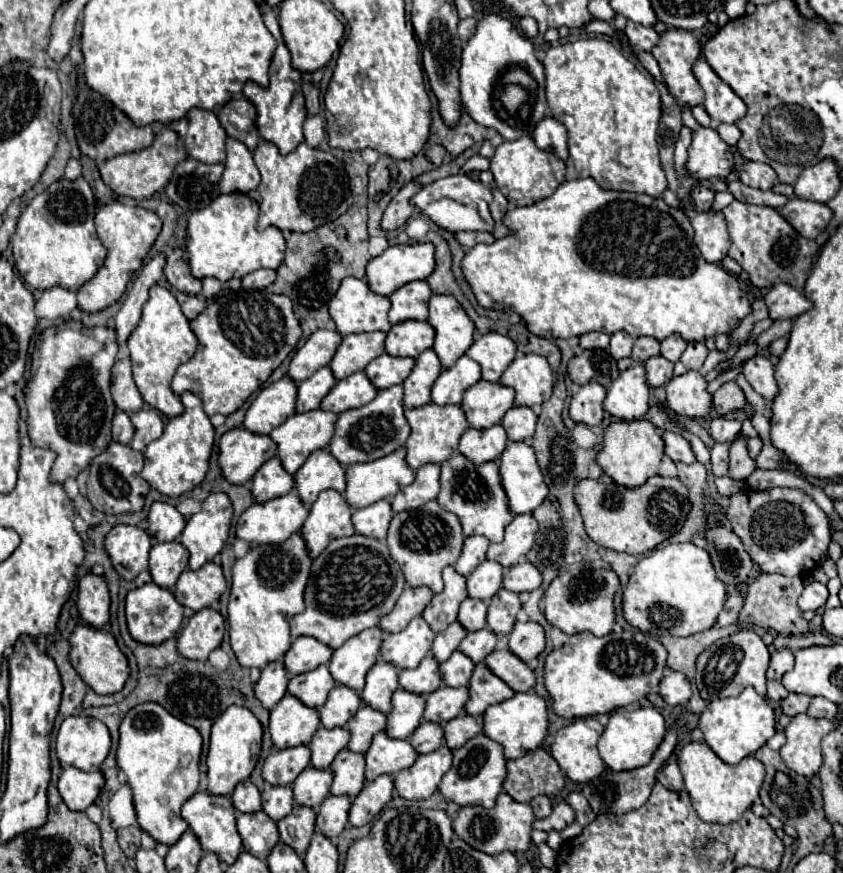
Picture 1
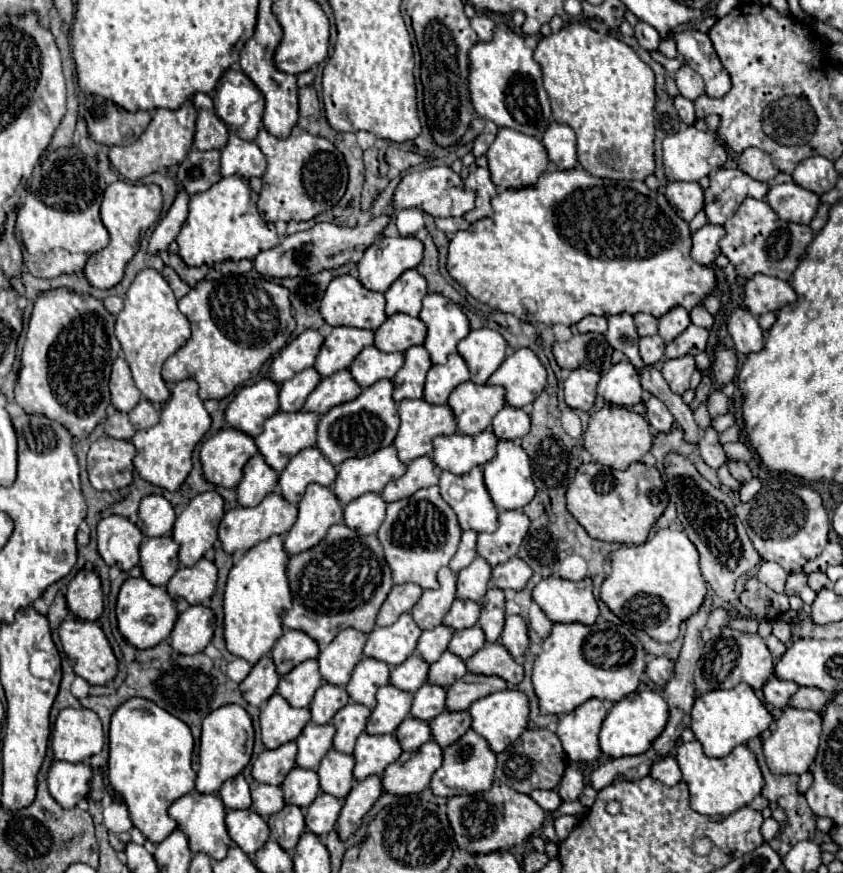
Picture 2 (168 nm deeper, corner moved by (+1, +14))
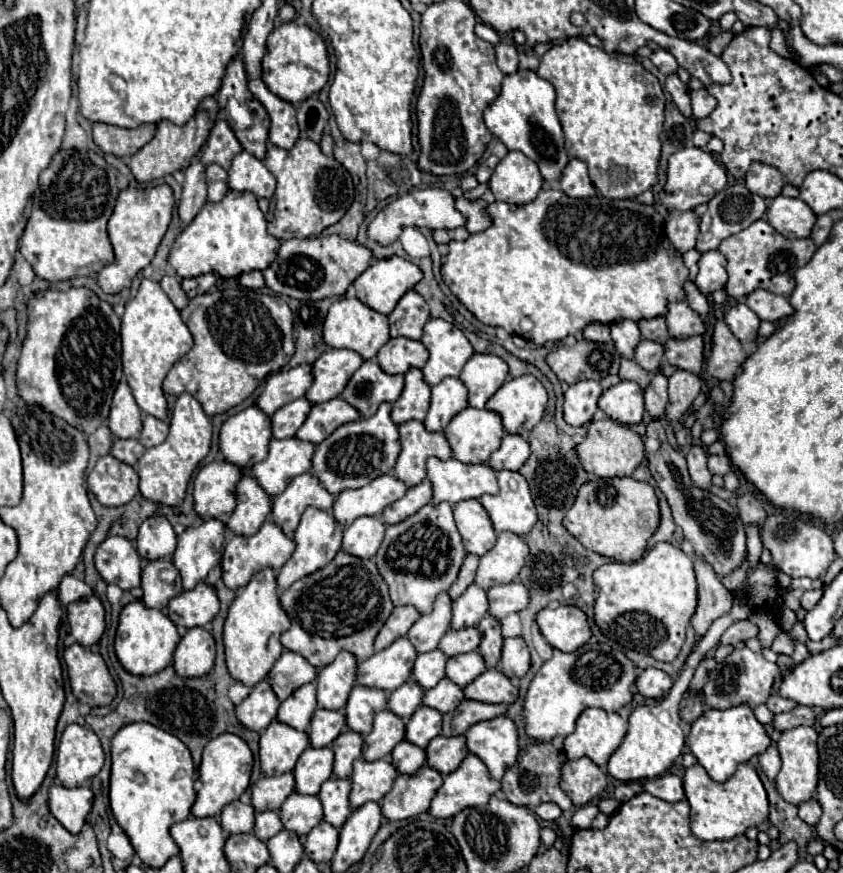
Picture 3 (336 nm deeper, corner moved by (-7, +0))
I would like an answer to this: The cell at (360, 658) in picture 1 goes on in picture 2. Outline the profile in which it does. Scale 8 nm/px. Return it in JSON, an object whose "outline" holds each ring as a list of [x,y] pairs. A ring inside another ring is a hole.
{"outline":[[[344,628],[338,636],[318,654],[320,674],[324,682],[346,686],[350,682],[354,666],[364,656],[366,634],[354,628]]]}

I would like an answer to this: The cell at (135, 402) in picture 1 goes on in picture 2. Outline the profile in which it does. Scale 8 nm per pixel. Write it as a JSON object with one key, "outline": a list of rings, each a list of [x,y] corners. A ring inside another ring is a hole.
{"outline":[[[118,356],[116,362],[112,364],[110,394],[112,394],[114,408],[120,412],[130,412],[140,400],[140,392],[134,386],[134,380],[130,376],[130,368],[122,356]]]}

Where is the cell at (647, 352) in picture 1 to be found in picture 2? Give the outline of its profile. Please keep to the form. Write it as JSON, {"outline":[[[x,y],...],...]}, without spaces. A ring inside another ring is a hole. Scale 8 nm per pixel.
{"outline":[[[634,314],[638,336],[654,336],[658,332],[658,320],[650,314]]]}

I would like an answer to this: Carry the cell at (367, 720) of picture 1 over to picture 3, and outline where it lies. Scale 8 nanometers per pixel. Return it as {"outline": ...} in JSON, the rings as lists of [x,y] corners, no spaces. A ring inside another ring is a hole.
{"outline":[[[344,730],[332,744],[334,752],[334,768],[332,774],[336,778],[348,778],[352,770],[352,762],[362,756],[362,736],[354,734],[352,730]]]}

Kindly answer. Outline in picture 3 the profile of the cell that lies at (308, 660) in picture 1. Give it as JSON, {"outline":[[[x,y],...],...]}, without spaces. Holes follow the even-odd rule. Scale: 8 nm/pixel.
{"outline":[[[288,650],[282,652],[274,668],[268,672],[268,682],[280,702],[286,700],[302,684],[314,682],[314,680],[316,680],[314,666],[310,666],[300,654],[294,654]]]}

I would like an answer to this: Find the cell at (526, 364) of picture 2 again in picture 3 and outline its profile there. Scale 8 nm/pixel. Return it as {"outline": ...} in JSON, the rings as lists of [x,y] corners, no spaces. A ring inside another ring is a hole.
{"outline":[[[534,376],[512,378],[488,402],[486,410],[500,414],[504,432],[524,434],[532,430],[546,408],[548,394]]]}

